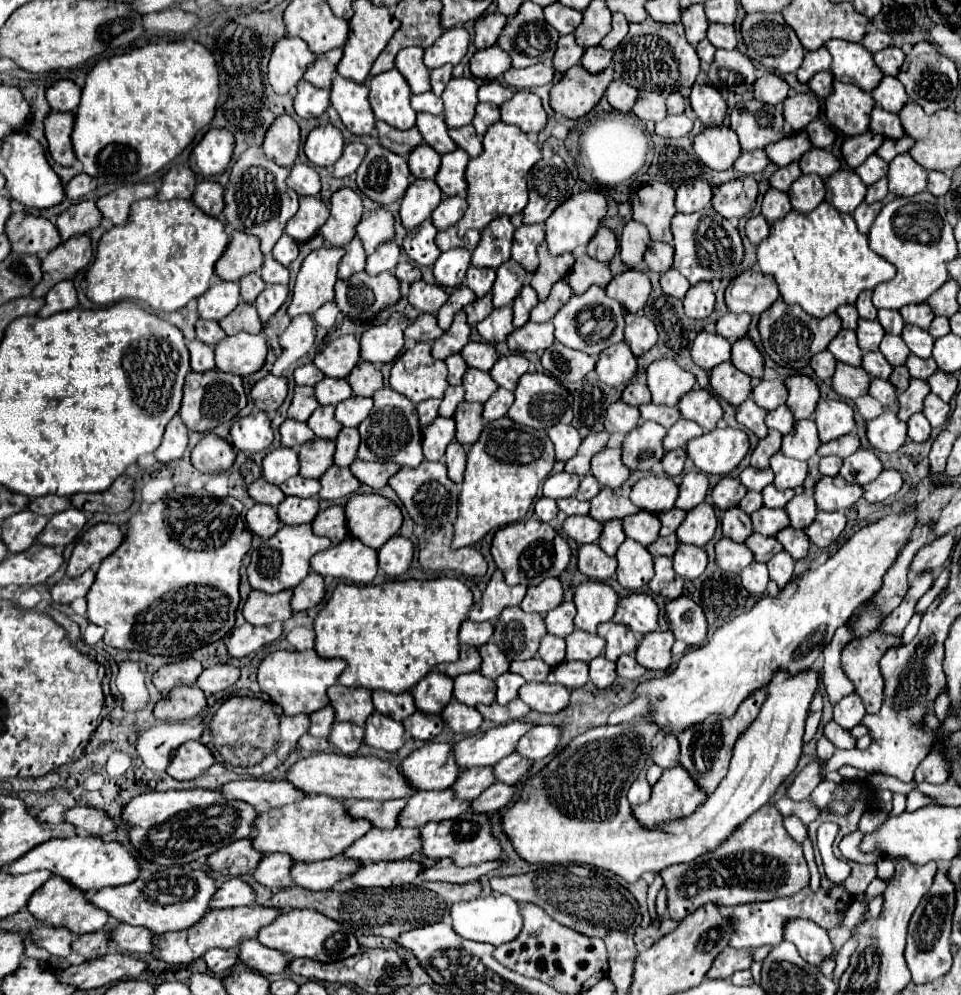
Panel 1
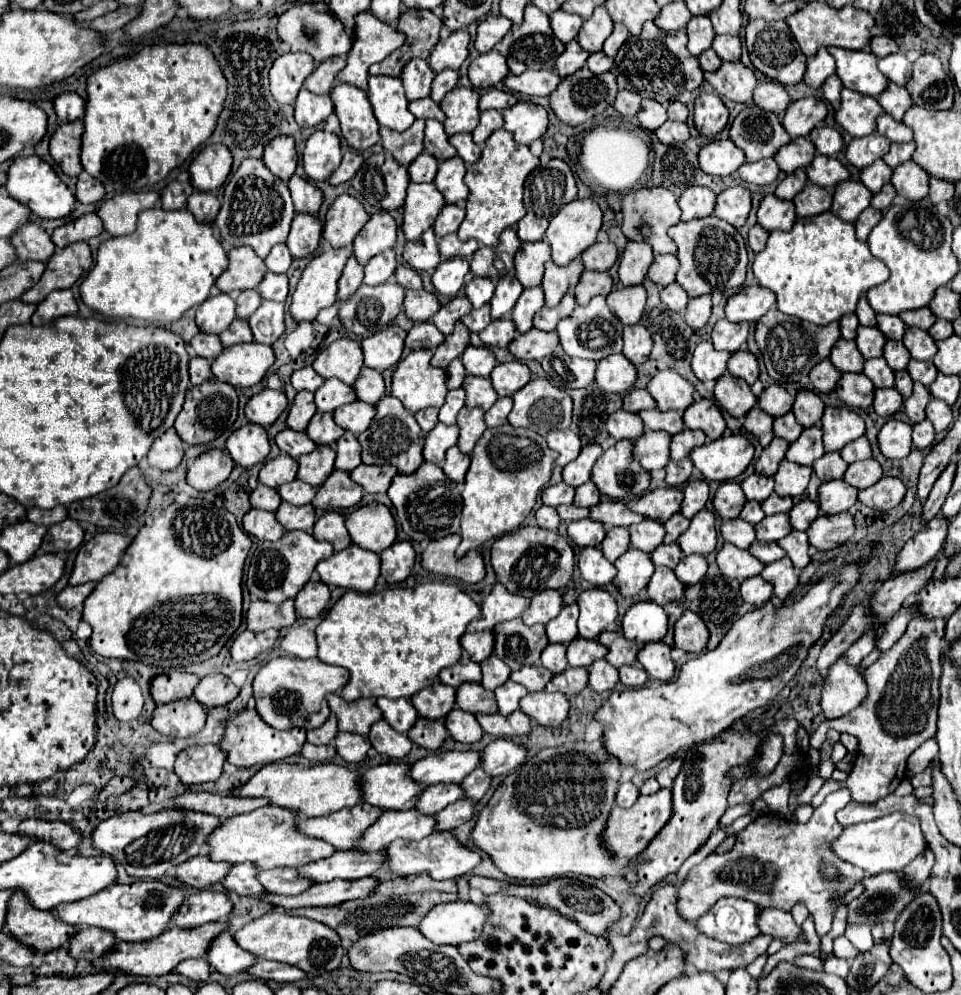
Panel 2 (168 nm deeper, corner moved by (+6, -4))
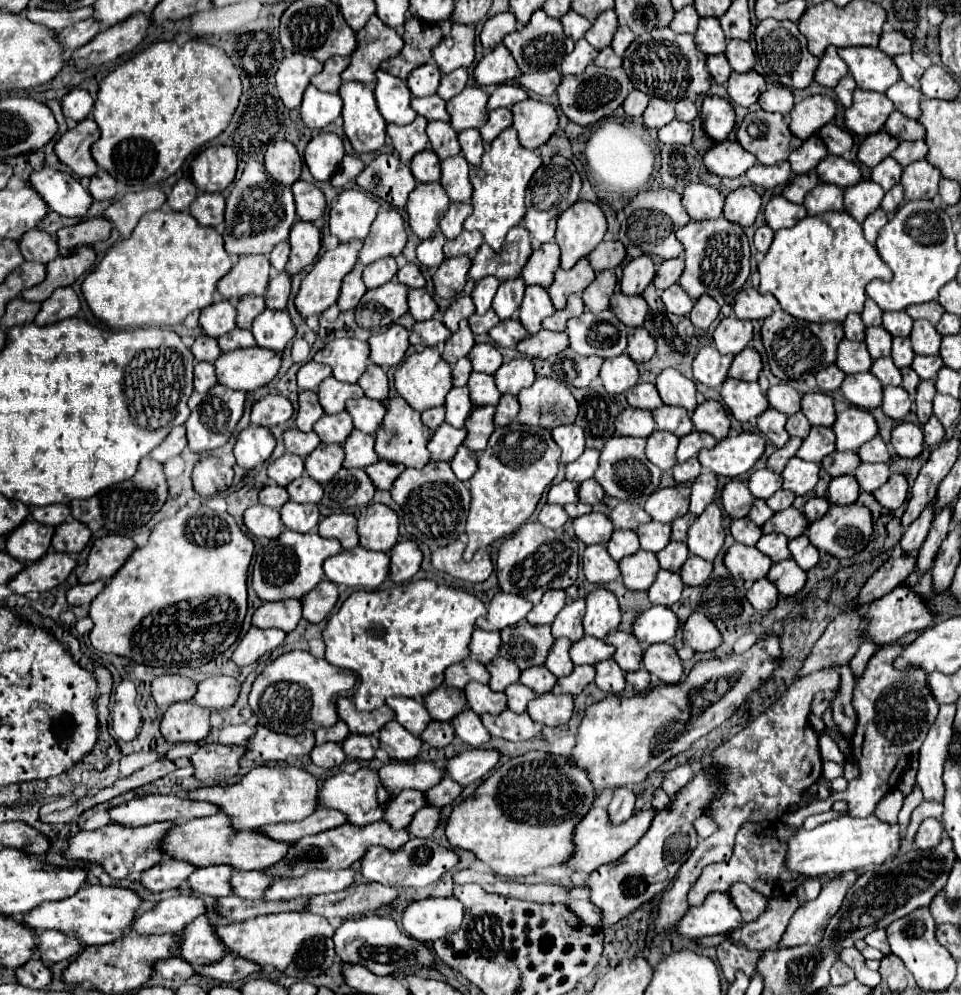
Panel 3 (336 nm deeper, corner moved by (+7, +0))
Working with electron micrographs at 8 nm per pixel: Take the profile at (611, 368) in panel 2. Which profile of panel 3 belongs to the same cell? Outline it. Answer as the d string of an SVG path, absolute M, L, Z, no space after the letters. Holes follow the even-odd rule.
M624 353L624 355L618 355L618 359L604 361L604 365L600 369L600 379L602 379L606 391L610 391L612 395L618 395L638 383L638 367Z

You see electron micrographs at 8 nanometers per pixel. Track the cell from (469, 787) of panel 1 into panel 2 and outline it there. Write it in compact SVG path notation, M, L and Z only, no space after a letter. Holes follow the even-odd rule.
M439 783L435 787L427 787L419 797L415 809L423 811L425 815L435 815L445 809L449 803L455 803L465 797L465 791L459 783Z

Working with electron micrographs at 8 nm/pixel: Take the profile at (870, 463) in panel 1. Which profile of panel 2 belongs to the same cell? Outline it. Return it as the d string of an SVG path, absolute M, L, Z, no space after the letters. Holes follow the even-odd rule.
M863 459L857 463L851 463L843 475L843 481L857 489L867 489L875 485L883 475L883 467L875 459Z

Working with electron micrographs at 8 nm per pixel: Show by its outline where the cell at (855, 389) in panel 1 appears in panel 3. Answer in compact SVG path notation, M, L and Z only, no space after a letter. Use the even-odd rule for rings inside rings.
M868 371L858 375L846 375L842 383L842 393L848 401L862 409L876 409L882 405L882 383Z

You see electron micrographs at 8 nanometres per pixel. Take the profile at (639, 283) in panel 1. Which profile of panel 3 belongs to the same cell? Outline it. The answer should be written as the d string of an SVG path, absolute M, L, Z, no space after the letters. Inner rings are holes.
M620 291L612 295L610 309L618 317L618 321L622 321L626 327L642 327L646 321L646 313L648 313L648 305L644 297L640 295L628 297Z

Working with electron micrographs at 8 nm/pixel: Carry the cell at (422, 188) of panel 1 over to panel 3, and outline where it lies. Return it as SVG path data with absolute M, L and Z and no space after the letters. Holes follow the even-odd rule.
M418 183L406 205L412 231L420 239L428 239L438 229L438 223L446 215L448 207L450 199L440 183Z

